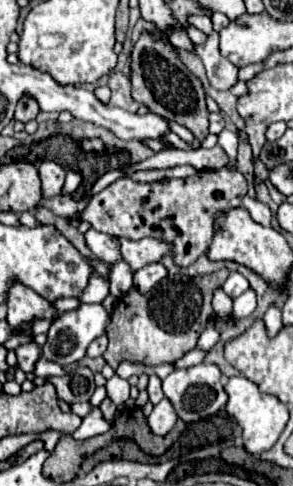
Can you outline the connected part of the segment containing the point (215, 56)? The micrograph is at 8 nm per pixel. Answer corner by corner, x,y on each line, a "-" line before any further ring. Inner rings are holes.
190,16
188,24
194,24
207,36
206,44
196,46
194,52
202,58
210,84
216,90
230,90
238,80
238,68
228,58
220,56
219,34
212,28
212,20
208,16

